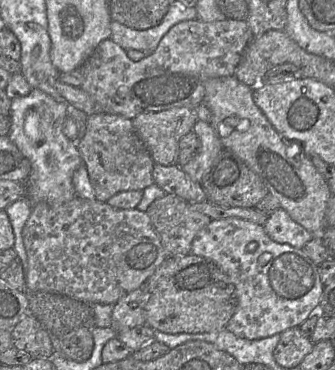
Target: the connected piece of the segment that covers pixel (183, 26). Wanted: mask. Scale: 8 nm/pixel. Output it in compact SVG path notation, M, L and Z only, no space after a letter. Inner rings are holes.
M246 20L182 21L172 26L156 49L139 61L132 61L126 50L108 38L100 42L79 67L83 76L80 88L95 99L99 111L131 120L143 112L197 107L203 102L206 80L235 76L236 67L252 38Z

